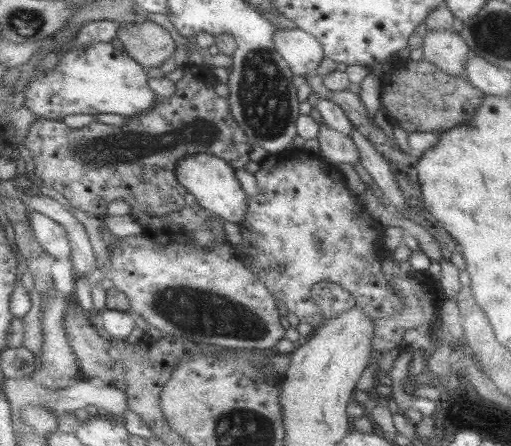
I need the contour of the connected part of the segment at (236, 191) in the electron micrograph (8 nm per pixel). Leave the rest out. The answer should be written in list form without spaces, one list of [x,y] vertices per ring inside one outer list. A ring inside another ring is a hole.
[[[208,153],[188,155],[178,162],[177,178],[189,190],[190,198],[197,200],[210,213],[238,225],[245,220],[249,200],[244,187],[236,177],[234,166],[226,160]]]

